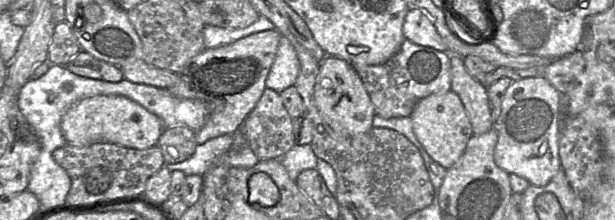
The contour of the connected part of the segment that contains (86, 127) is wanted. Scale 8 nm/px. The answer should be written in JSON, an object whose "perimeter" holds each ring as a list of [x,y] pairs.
{"perimeter":[[[96,95],[74,103],[62,116],[61,130],[67,143],[76,147],[112,143],[143,150],[157,145],[164,127],[156,115],[127,97]]]}

